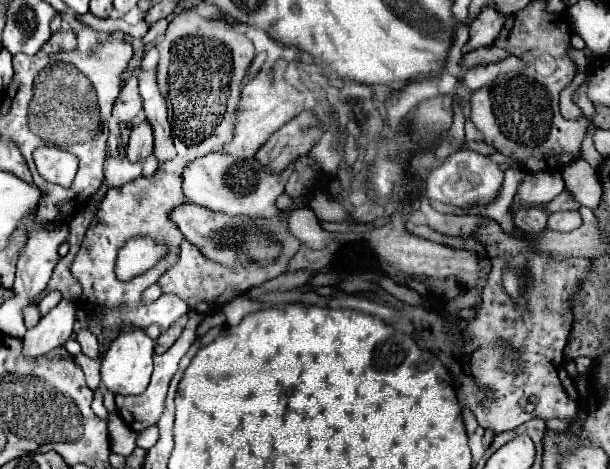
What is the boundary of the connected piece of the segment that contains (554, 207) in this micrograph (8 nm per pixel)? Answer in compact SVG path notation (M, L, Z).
M568 189L548 205L548 211L550 211L550 213L568 211L568 209L580 209L580 203L574 201L574 197L572 197L572 193L570 193Z

